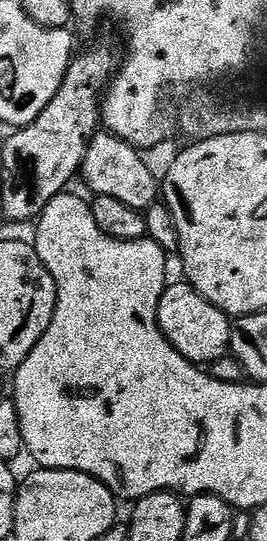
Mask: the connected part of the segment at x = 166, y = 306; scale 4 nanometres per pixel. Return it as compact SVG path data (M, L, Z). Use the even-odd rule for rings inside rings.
M189 282L181 283L167 283L166 289L163 290L158 307L158 325L171 346L184 358L188 358L193 364L199 366L209 366L216 358L225 356L230 352L231 317L221 312L216 306L212 306L212 302L208 302L199 292L194 291L194 287Z

